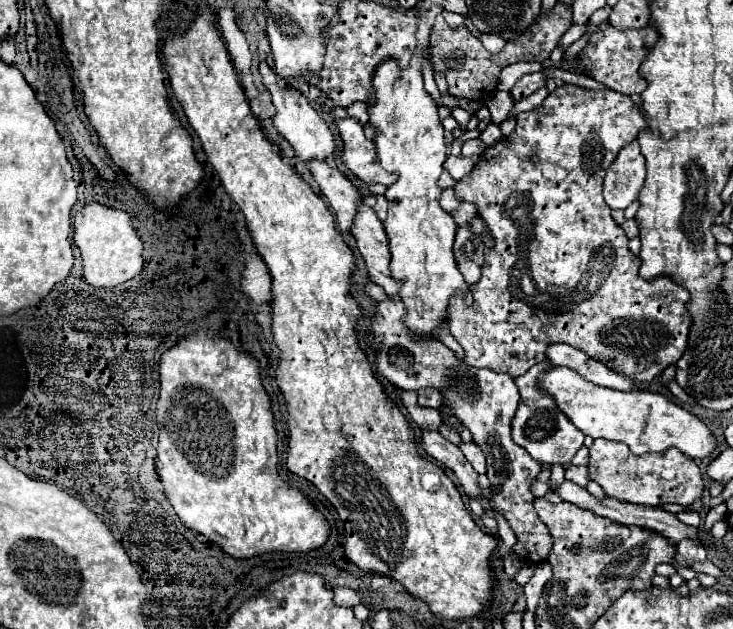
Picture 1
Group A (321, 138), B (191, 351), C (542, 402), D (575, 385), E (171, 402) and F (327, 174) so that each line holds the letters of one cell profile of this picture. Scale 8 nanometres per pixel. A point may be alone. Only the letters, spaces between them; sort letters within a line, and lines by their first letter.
A
B E
C
D
F

